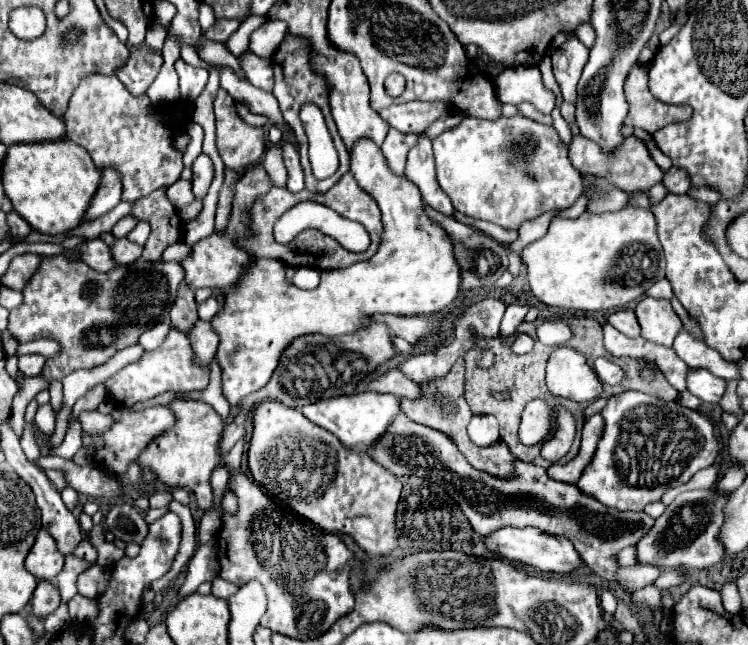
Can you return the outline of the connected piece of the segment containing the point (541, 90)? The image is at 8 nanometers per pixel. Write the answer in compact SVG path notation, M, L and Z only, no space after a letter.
M512 66L496 78L498 100L504 104L532 104L538 112L550 114L554 110L554 94L542 86L538 66Z

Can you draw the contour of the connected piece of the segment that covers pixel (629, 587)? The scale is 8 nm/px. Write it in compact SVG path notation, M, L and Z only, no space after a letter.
M636 564L636 566L628 566L628 568L616 570L616 580L614 582L624 592L636 592L636 590L652 584L658 576L660 576L660 572L656 572L656 568Z

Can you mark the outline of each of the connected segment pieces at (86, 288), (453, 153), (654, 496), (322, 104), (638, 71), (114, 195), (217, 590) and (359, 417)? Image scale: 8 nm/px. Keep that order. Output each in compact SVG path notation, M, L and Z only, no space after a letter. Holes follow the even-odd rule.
M44 258L36 278L24 288L24 302L10 312L8 332L18 342L48 338L60 344L60 352L48 358L36 378L24 378L12 402L10 426L16 436L22 434L22 418L28 402L40 390L48 390L52 380L62 380L74 370L94 368L112 358L118 350L138 342L138 336L158 324L170 324L168 312L176 300L178 284L184 280L184 268L178 262L146 262L116 266L110 272L96 272L84 262L70 264L68 260ZM132 266L132 268L130 268Z
M466 116L458 126L446 130L434 138L434 158L440 188L448 194L454 208L470 218L494 222L506 230L518 230L522 222L532 220L550 210L570 208L580 198L580 172L568 160L568 148L558 138L552 126L538 124L526 116L480 120ZM524 144L530 144L530 152L522 152Z
M624 392L610 398L600 414L604 418L604 434L592 462L578 480L578 488L608 508L644 510L648 502L660 500L668 488L680 486L698 470L712 466L718 456L712 422L678 400L664 402L642 392ZM646 406L658 406L658 432L640 430L640 422L648 412ZM682 442L684 448L680 448Z
M286 34L282 44L278 46L276 54L272 56L272 66L274 66L274 96L278 98L280 102L280 110L282 110L282 116L284 120L292 126L294 134L296 134L296 140L298 140L298 152L300 152L300 164L302 164L302 170L304 170L304 176L306 176L306 190L312 190L312 192L326 192L330 190L342 176L344 172L348 172L348 150L336 130L336 126L332 126L332 114L330 114L330 108L328 108L328 84L324 82L324 78L316 76L308 64L308 42L298 38L298 36L290 36ZM304 104L316 104L322 114L324 114L324 120L326 120L326 126L332 134L332 140L334 140L334 146L336 146L336 152L340 156L340 166L336 170L334 176L326 178L326 180L316 180L312 176L312 170L310 170L310 162L308 162L308 138L306 138L306 132L304 132L304 126L300 122L300 106Z
M635 65L630 70L624 82L624 94L630 104L624 126L638 126L654 134L668 124L686 122L692 116L692 108L668 106L650 94L647 66Z
M104 172L96 194L90 200L90 206L84 214L84 220L90 222L106 212L110 212L120 202L120 178L116 172Z
M220 576L212 580L212 594L214 594L216 598L224 598L224 600L228 600L236 590L238 590L236 584L230 584L230 582L222 580Z
M362 392L362 394L350 394L350 396L336 396L328 400L320 400L316 404L308 404L302 408L302 414L312 420L314 424L330 430L338 440L348 448L358 446L370 446L378 436L382 436L384 428L392 422L392 416L400 410L398 398L390 394L378 394L378 392Z

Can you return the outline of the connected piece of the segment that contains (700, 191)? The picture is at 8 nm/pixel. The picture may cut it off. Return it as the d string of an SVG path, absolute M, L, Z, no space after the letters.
M704 186L704 188L690 188L688 190L688 196L690 198L696 198L696 200L702 200L702 202L708 202L708 204L716 204L720 200L720 194L710 188L710 186Z

